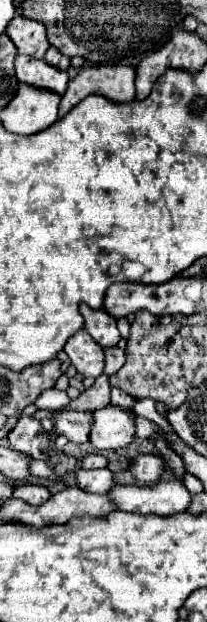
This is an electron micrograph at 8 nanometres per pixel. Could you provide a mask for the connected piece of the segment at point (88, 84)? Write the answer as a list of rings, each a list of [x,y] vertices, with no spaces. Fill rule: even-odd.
[[[87,65],[71,81],[61,97],[59,117],[71,111],[87,95],[103,95],[117,103],[135,99],[135,67],[131,65]]]

